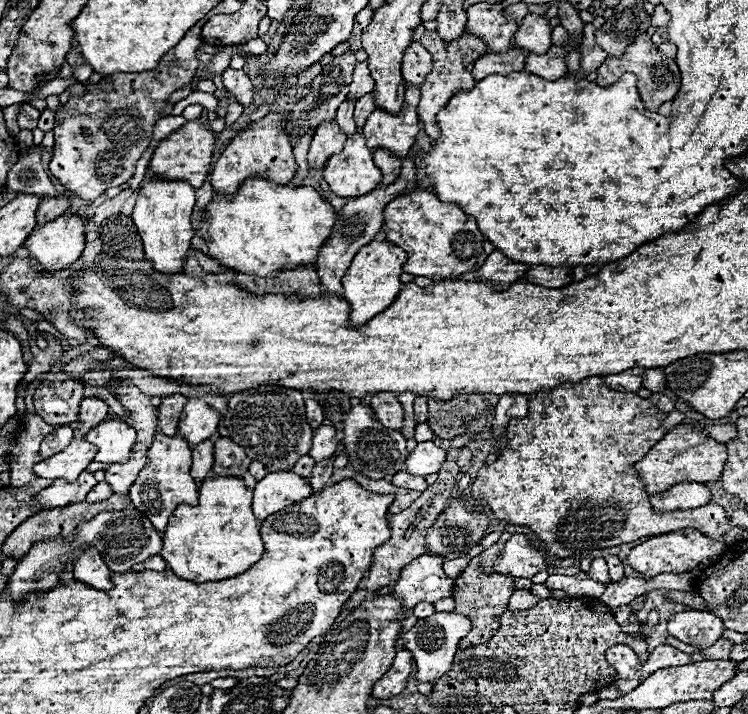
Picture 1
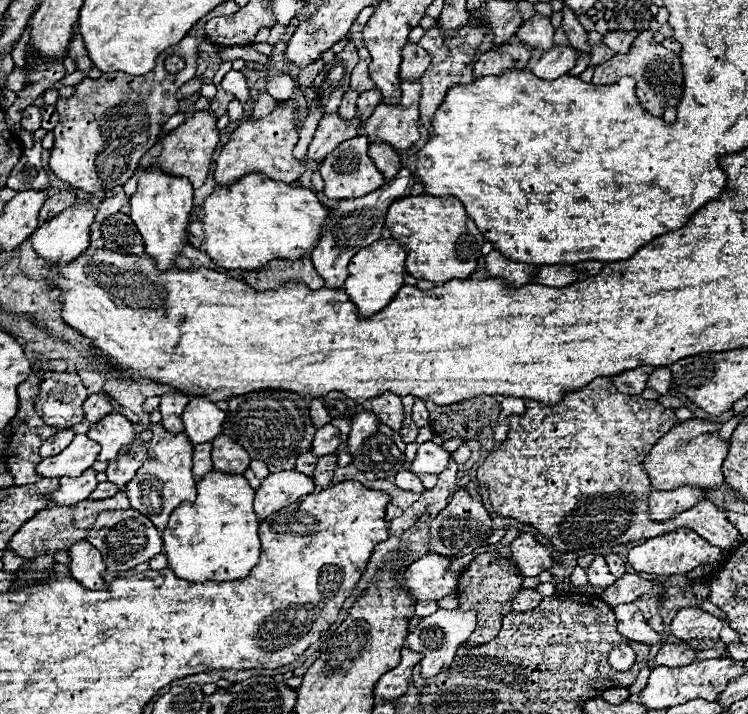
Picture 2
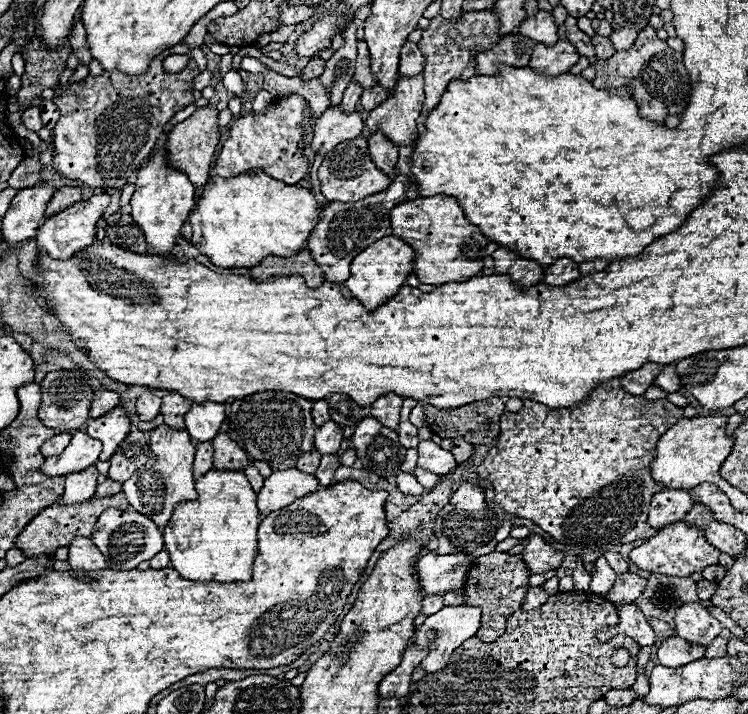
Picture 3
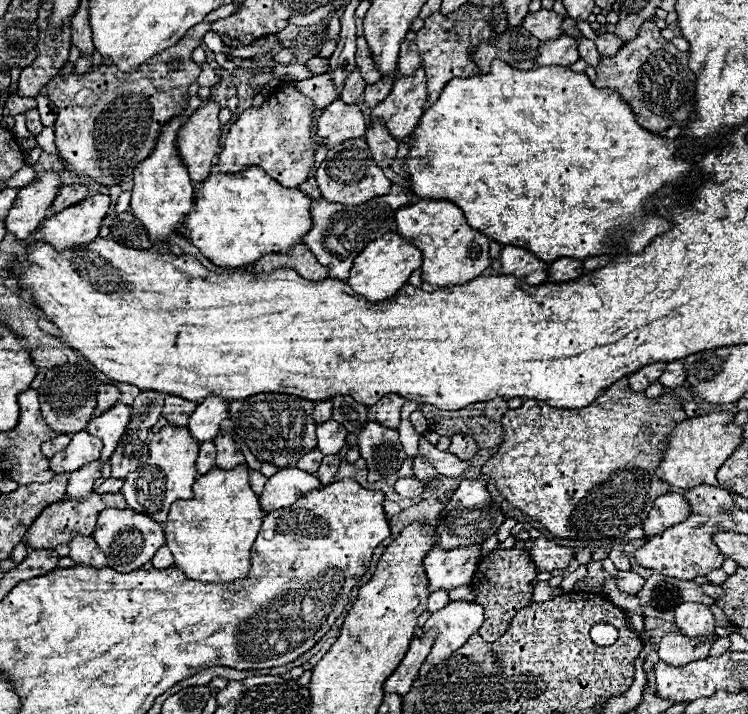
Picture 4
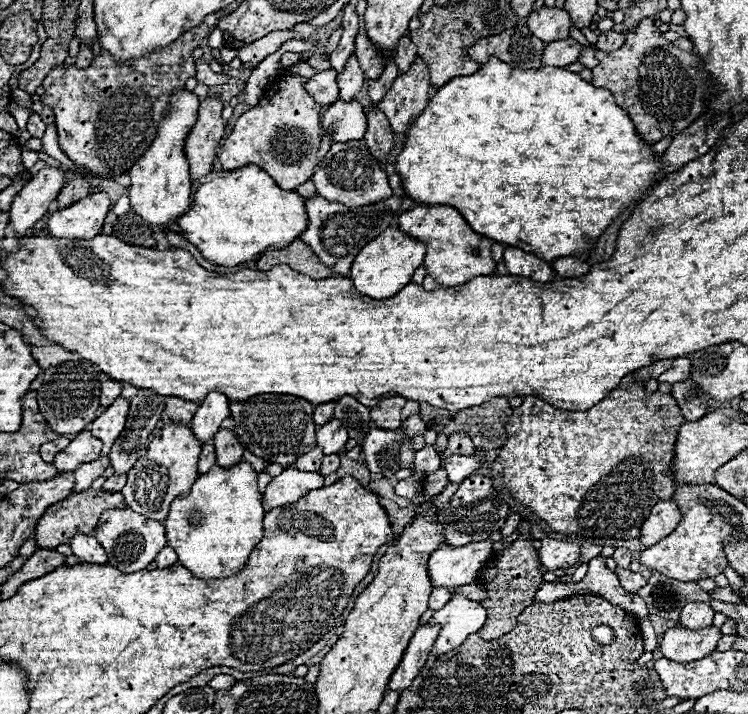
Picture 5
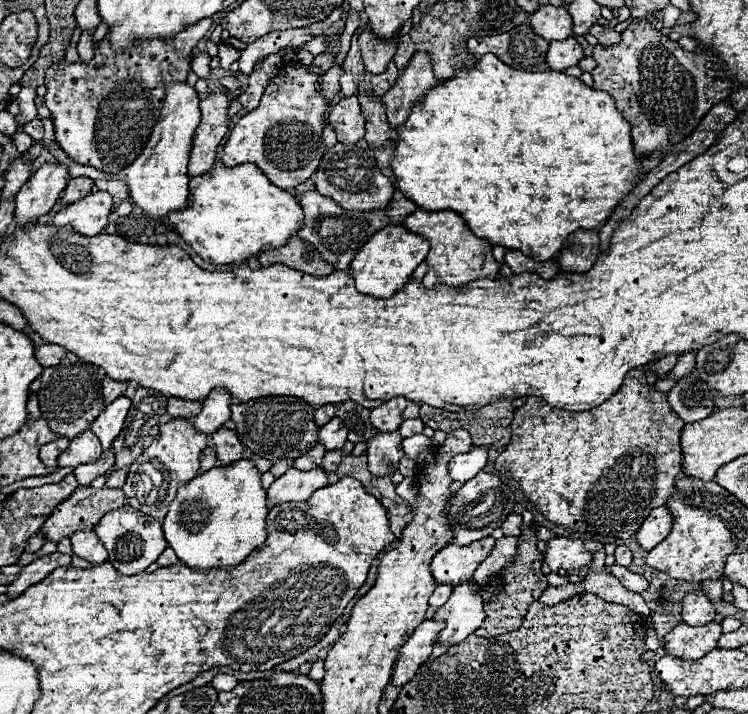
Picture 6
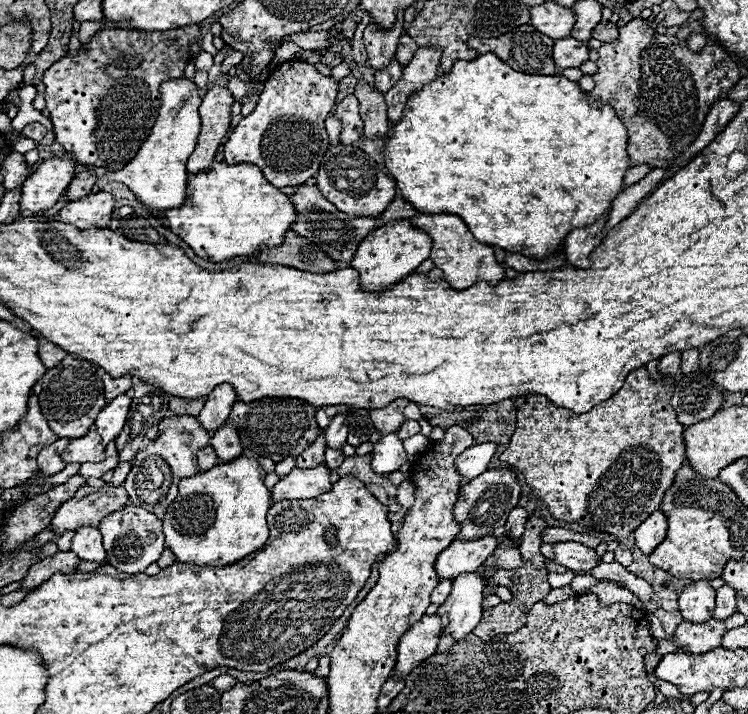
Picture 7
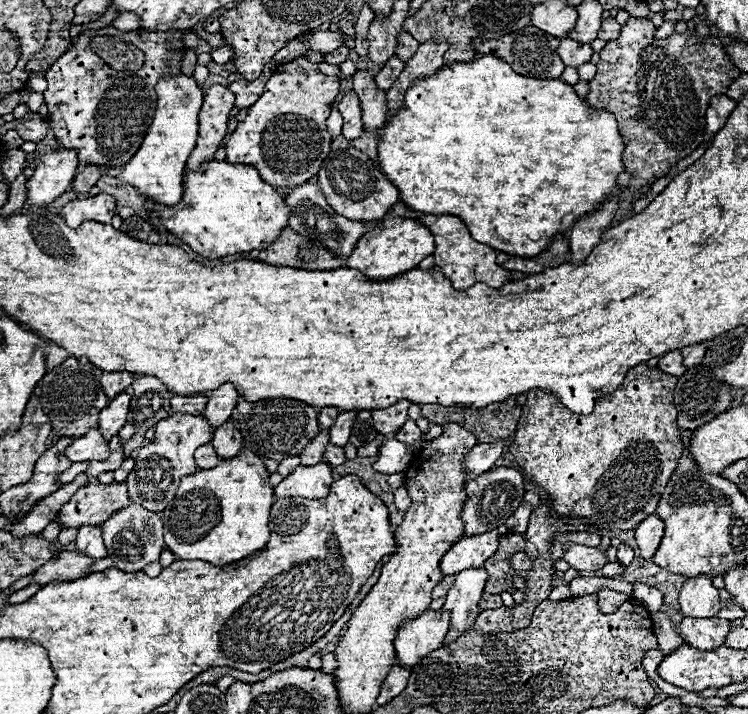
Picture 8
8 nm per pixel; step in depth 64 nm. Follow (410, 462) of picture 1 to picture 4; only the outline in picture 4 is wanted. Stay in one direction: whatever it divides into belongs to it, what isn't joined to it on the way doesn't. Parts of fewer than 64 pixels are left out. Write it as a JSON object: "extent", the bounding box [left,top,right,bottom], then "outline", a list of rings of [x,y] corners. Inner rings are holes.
{"extent":[418,436,470,478],"outline":[[[424,436],[420,438],[420,446],[418,446],[418,452],[422,456],[426,456],[428,462],[434,464],[434,468],[438,470],[440,476],[446,476],[446,478],[458,478],[462,476],[468,468],[470,468],[470,460],[460,460],[458,456],[450,454],[450,452],[442,452],[438,450],[434,444],[430,444]]]}

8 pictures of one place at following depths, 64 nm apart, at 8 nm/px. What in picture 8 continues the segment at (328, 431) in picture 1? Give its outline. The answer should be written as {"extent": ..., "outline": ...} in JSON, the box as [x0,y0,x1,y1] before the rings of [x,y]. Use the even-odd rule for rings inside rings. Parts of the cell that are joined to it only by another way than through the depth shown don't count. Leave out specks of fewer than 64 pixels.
{"extent":[330,412,356,446],"outline":[[[340,412],[334,426],[330,428],[330,442],[336,446],[346,446],[350,432],[352,432],[352,424],[354,424],[356,412]]]}

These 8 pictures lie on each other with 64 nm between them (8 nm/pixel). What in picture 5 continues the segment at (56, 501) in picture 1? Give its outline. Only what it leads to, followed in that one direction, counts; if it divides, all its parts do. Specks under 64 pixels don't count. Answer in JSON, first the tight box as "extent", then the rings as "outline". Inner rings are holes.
{"extent":[72,456,110,492],"outline":[[[100,456],[94,462],[86,462],[86,464],[78,466],[78,470],[74,470],[74,474],[76,474],[76,486],[74,486],[72,492],[76,492],[76,490],[88,490],[90,484],[98,476],[102,476],[108,466],[110,466],[110,456]]]}

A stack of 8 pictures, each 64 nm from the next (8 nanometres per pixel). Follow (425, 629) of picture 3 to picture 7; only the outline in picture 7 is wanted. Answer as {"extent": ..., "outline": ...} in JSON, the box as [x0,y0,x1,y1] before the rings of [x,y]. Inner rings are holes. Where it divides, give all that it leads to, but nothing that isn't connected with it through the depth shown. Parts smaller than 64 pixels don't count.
{"extent":[438,572,484,640],"outline":[[[466,572],[454,578],[452,592],[438,608],[438,616],[448,616],[450,624],[444,634],[452,634],[456,640],[470,634],[480,618],[482,618],[482,592],[484,592],[484,576],[478,572]]]}

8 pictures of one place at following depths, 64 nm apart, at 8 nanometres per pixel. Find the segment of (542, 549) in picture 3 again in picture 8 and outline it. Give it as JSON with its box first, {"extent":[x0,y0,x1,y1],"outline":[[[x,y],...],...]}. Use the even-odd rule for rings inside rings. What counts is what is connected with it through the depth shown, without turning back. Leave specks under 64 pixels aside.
{"extent":[564,546,608,570],"outline":[[[572,546],[570,550],[564,552],[564,558],[572,568],[576,570],[600,570],[602,566],[608,563],[606,552],[600,550],[598,546]]]}

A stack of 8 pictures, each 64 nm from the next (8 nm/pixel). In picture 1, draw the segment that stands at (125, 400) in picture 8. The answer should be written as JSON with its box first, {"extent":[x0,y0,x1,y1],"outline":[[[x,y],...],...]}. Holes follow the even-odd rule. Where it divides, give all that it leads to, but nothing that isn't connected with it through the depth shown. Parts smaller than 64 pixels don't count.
{"extent":[86,418,136,462],"outline":[[[112,418],[94,426],[86,434],[86,440],[98,446],[98,454],[94,458],[96,462],[126,462],[126,458],[130,458],[130,448],[136,442],[136,430],[120,418]]]}

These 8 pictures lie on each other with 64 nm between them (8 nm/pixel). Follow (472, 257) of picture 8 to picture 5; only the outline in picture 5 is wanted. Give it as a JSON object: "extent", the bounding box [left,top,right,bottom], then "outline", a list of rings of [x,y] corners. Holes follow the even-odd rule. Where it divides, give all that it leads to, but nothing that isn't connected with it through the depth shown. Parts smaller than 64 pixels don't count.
{"extent":[400,206,496,286],"outline":[[[416,206],[414,210],[400,214],[400,230],[428,246],[424,268],[440,286],[460,286],[476,276],[492,276],[496,270],[496,262],[492,260],[490,252],[492,240],[476,234],[458,214],[458,210],[450,206]]]}

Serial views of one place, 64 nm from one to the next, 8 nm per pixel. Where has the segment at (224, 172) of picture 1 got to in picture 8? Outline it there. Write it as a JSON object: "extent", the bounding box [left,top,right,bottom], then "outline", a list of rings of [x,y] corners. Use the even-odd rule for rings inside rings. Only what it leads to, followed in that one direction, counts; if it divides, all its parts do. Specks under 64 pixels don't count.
{"extent":[224,56,340,188],"outline":[[[304,56],[294,58],[292,62],[280,64],[270,80],[264,86],[264,94],[248,108],[248,116],[238,124],[236,132],[228,138],[224,150],[226,160],[232,164],[246,164],[260,172],[260,178],[274,188],[294,188],[308,182],[318,174],[324,158],[330,152],[330,132],[326,130],[326,120],[330,116],[330,104],[334,102],[340,88],[338,76],[326,76],[320,72],[318,64],[308,62]]]}

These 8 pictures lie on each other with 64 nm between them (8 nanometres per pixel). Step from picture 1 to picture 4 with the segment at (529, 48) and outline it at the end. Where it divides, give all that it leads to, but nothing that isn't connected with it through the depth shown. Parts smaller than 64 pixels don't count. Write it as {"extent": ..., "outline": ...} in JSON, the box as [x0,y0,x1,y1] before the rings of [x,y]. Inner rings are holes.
{"extent":[522,10,564,42],"outline":[[[538,10],[536,14],[528,14],[522,22],[522,26],[532,34],[536,36],[538,40],[542,42],[548,42],[548,40],[556,40],[558,36],[562,36],[562,22],[564,22],[564,16],[556,14],[554,10]]]}

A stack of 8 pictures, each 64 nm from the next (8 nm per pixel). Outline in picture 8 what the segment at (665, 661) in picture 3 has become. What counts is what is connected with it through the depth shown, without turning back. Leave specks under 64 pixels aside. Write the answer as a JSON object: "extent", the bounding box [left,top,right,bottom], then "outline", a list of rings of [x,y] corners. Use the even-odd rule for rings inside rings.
{"extent":[680,616,732,650],"outline":[[[686,616],[680,622],[680,634],[686,644],[698,650],[716,650],[724,644],[728,632],[732,628],[730,620],[722,618],[692,618]]]}

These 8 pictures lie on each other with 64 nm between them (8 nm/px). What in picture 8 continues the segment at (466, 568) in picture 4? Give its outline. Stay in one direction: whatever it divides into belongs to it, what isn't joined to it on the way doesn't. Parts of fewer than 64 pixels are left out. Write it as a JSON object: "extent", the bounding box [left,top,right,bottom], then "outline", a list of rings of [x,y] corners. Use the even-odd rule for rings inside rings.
{"extent":[440,530,500,574],"outline":[[[498,530],[478,534],[478,536],[464,536],[460,542],[456,542],[440,560],[442,572],[458,574],[464,568],[478,568],[482,566],[490,556],[496,554],[500,548],[500,534]]]}

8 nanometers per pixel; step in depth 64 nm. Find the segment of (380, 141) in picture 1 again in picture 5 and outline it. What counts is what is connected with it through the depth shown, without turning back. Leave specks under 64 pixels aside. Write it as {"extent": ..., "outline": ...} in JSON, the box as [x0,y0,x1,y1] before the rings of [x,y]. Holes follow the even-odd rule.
{"extent":[376,58,430,134],"outline":[[[416,58],[410,70],[394,80],[392,88],[376,104],[376,108],[388,116],[392,130],[402,134],[408,128],[408,124],[424,110],[430,98],[428,92],[430,92],[428,64],[422,58]]]}

